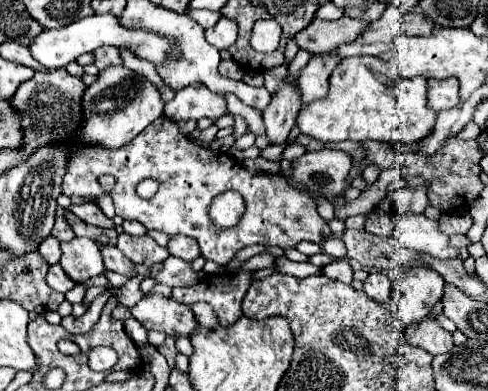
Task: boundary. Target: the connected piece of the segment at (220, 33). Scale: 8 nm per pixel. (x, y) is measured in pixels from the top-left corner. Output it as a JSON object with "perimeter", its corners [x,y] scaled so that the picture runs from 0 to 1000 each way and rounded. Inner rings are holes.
{"perimeter":[[[455,43],[439,69],[422,74],[422,105],[447,125],[467,125],[488,90],[488,64],[463,43]]]}

